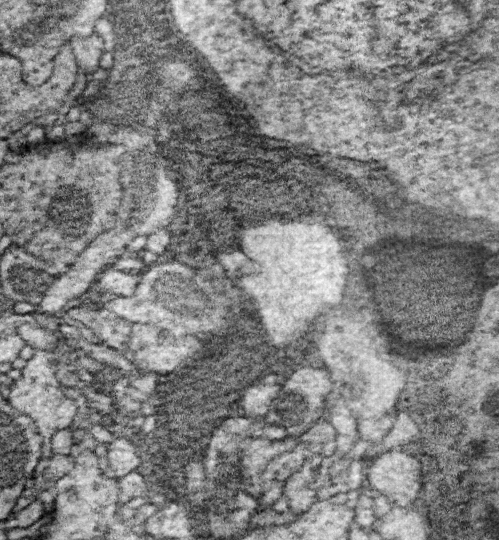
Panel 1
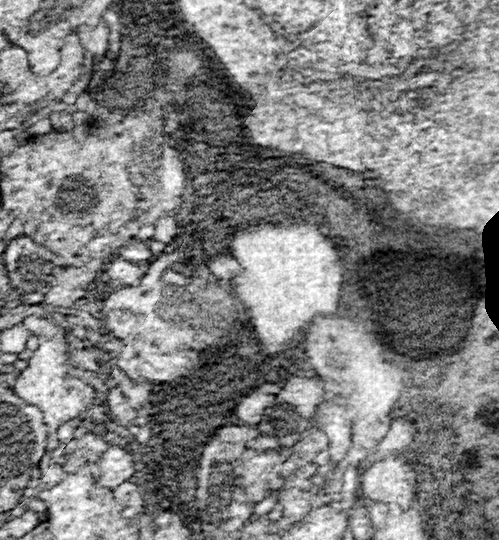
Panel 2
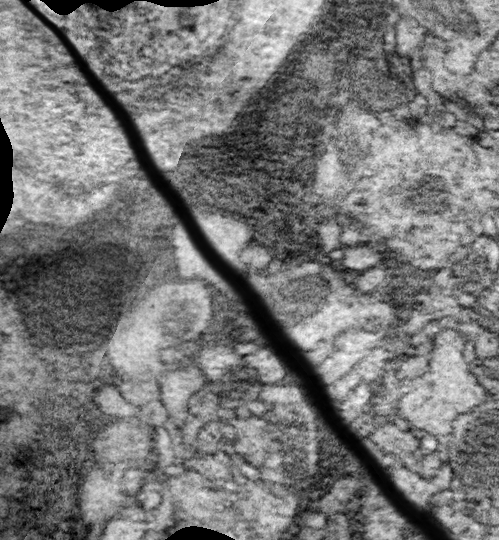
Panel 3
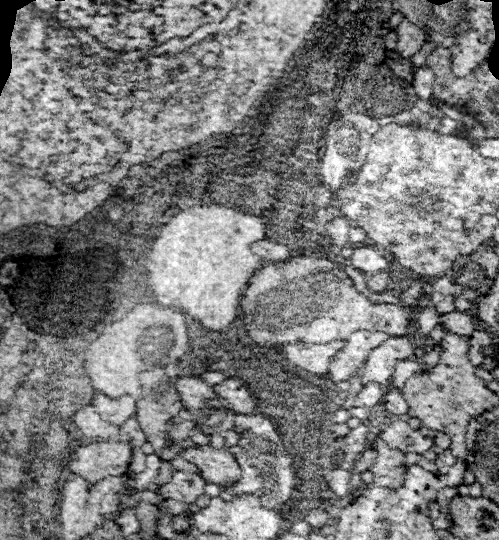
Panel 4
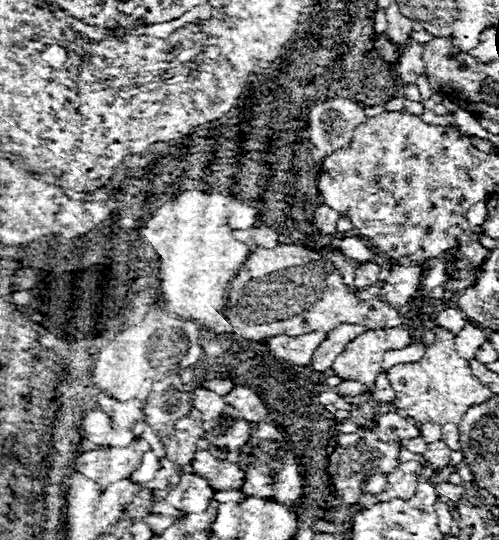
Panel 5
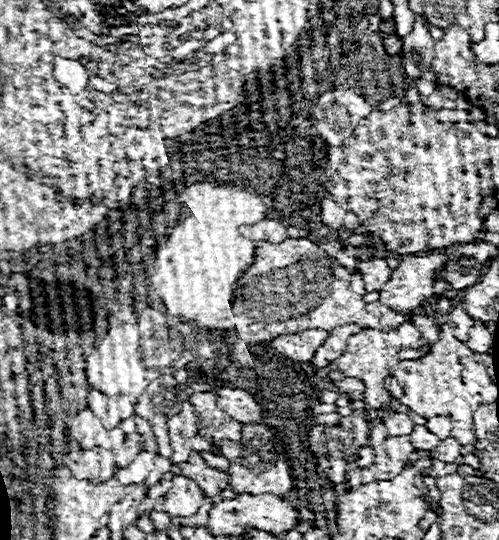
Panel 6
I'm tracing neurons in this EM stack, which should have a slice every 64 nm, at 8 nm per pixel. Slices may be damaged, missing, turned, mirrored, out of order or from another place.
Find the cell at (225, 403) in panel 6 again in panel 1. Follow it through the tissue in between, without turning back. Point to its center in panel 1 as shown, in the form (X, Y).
(256, 399)

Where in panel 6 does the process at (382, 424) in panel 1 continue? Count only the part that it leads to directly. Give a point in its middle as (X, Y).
(111, 412)

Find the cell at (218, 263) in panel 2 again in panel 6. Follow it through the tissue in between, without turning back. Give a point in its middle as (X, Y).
(267, 229)

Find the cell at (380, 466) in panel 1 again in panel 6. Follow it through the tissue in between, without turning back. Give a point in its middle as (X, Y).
(98, 466)

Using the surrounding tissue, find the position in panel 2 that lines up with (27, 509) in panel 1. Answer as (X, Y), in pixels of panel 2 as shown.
(20, 518)

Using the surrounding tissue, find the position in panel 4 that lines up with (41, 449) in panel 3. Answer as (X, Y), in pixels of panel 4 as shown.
(39, 442)

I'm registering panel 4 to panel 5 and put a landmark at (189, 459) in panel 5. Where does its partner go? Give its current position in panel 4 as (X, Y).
(177, 450)

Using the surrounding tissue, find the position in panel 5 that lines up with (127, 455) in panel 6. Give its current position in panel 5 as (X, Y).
(135, 452)

